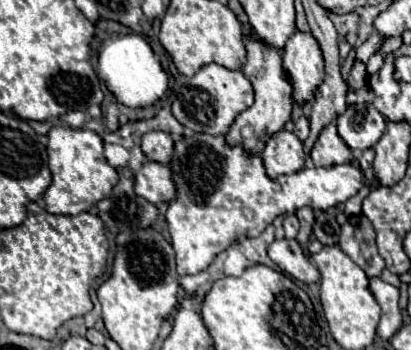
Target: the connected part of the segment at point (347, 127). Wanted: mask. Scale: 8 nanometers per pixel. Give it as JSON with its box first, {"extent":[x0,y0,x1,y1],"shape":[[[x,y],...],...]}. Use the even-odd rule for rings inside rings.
{"extent":[337,104,385,150],"shape":[[[349,104],[337,118],[337,130],[351,150],[365,150],[377,144],[385,130],[385,118],[373,104]]]}

